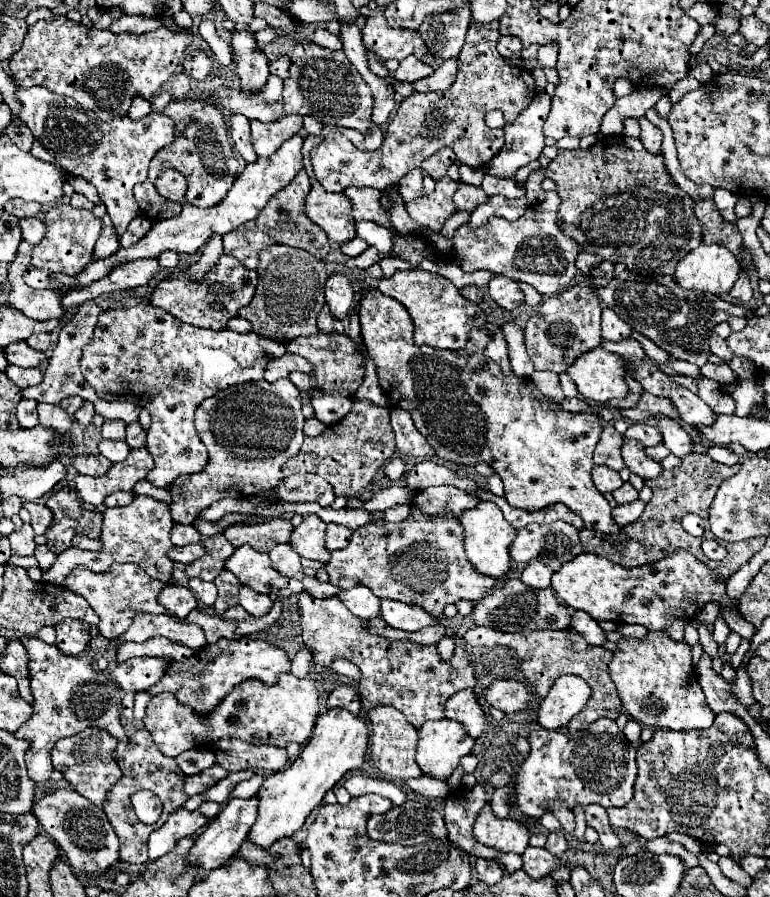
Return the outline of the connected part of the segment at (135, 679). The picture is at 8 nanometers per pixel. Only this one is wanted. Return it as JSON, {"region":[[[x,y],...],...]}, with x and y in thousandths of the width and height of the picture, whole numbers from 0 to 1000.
{"region":[[[170,734],[165,738],[152,740],[147,747],[149,760],[160,767],[165,774],[178,774],[188,767],[196,767],[199,763],[206,760],[206,756],[217,747],[217,738],[209,734]]]}

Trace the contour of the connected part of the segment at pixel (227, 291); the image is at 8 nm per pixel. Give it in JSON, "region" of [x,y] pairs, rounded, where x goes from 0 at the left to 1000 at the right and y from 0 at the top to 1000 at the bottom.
{"region":[[[290,283],[264,317],[245,314],[243,303],[235,301],[230,305],[225,305],[222,310],[212,312],[201,321],[201,326],[196,328],[196,339],[217,346],[222,352],[227,352],[235,359],[243,359],[248,363],[290,368],[295,357],[308,352],[310,343],[316,343],[326,337],[326,332],[331,330],[331,321],[334,321],[334,303],[321,301],[316,294],[308,294],[308,290],[303,290],[300,285]]]}

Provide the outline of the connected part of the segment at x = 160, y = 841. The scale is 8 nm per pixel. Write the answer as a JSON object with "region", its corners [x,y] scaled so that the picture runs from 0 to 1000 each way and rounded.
{"region":[[[238,901],[227,903],[217,912],[217,916],[194,932],[194,957],[214,954],[217,950],[222,950],[227,945],[227,941],[235,934],[258,928],[269,919],[269,914],[271,912],[266,912],[258,905],[245,905]]]}

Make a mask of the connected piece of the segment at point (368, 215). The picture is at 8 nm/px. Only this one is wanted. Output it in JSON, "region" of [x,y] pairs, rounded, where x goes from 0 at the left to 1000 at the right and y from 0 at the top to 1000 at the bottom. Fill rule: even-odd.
{"region":[[[453,207],[445,212],[445,216],[456,225],[456,239],[461,245],[482,245],[482,247],[508,254],[508,245],[500,245],[500,241],[495,241],[495,232],[490,232],[492,212]]]}

